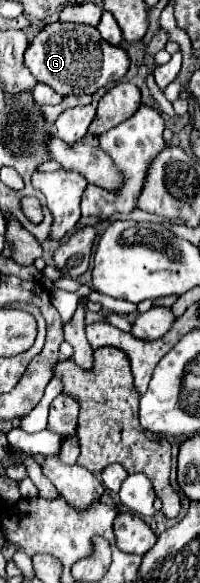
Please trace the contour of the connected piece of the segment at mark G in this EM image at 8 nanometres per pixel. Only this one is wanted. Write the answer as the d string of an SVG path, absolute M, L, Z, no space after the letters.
M48 24L26 50L26 66L38 82L52 86L60 96L94 94L96 90L118 82L130 66L130 58L122 46L112 46L100 38L94 26L84 24Z

